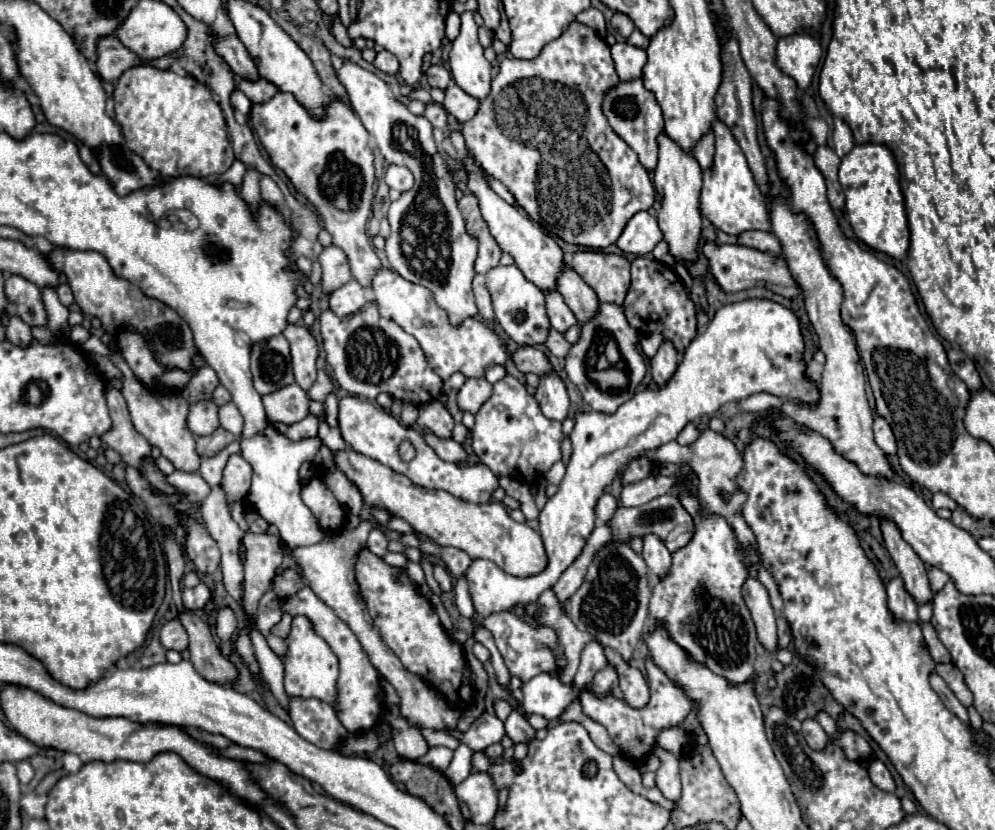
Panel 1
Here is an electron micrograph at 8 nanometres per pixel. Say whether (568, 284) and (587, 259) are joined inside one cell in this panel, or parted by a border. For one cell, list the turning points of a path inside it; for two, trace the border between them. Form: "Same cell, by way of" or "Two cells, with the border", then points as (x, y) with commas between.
Two cells, with the border (567, 263), (596, 292), (598, 300), (602, 304)

